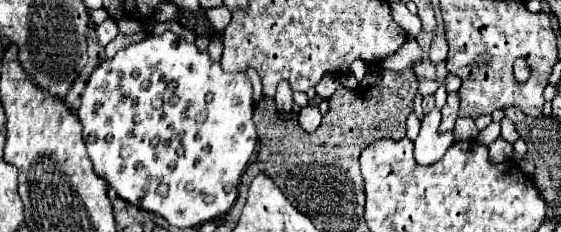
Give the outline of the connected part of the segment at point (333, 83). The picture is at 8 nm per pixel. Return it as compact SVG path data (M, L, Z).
M324 76L324 80L320 80L320 84L316 84L316 94L320 98L330 98L338 86L340 86L338 76Z

